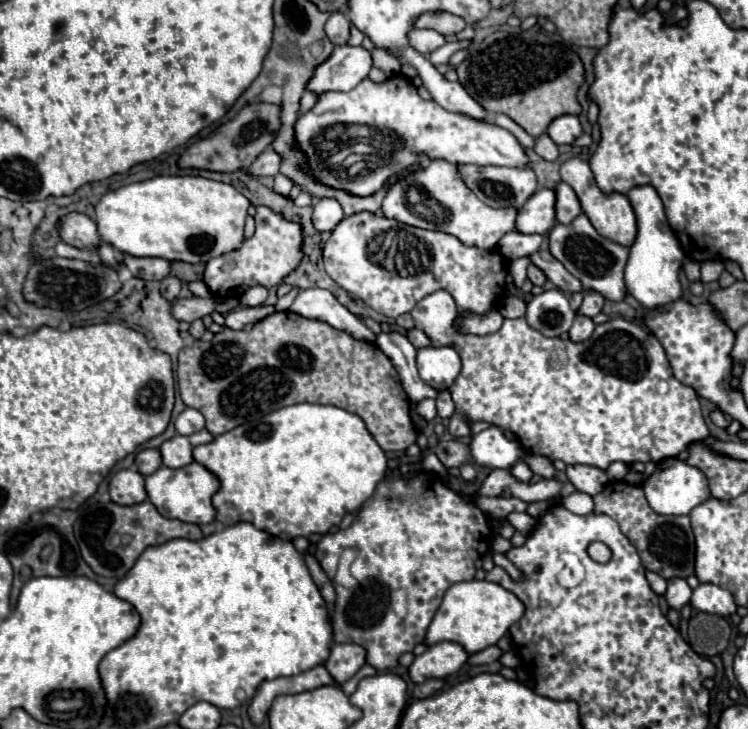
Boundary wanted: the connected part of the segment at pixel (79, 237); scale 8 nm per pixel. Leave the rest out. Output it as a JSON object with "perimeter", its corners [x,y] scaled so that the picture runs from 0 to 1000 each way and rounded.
{"perimeter":[[[91,294],[80,302],[80,324],[99,340],[131,343],[136,329],[128,324],[128,307],[112,294]]]}

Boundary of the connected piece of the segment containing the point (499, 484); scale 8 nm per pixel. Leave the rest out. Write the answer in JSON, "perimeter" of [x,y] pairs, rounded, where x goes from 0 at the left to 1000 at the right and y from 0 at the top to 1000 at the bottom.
{"perimeter":[[[658,645],[655,653],[647,658],[642,678],[647,680],[668,680],[668,675],[676,669],[679,658],[687,658],[682,645]]]}

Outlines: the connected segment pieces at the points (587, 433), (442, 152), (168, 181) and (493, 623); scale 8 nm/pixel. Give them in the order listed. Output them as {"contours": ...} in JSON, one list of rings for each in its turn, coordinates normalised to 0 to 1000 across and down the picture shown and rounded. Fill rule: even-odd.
{"contours":[[[[586,398],[564,409],[548,431],[556,450],[561,450],[580,475],[607,475],[618,491],[618,510],[602,532],[604,549],[610,551],[610,565],[599,579],[599,593],[610,601],[628,595],[628,587],[618,576],[618,568],[623,568],[631,576],[650,576],[668,587],[684,590],[698,615],[709,623],[810,645],[824,631],[845,636],[901,628],[917,609],[939,604],[949,595],[936,565],[930,538],[901,519],[885,472],[877,461],[848,442],[834,436],[813,439],[799,444],[783,469],[773,472],[765,466],[722,461],[722,455],[706,450],[701,436],[674,439],[671,450],[660,458],[620,461],[604,447],[612,433],[612,422],[596,398]]],[[[527,102],[524,107],[516,107],[513,112],[497,112],[495,107],[487,107],[473,123],[468,126],[436,126],[425,132],[425,140],[417,151],[404,156],[393,170],[393,192],[396,200],[412,214],[412,230],[417,230],[417,241],[428,247],[428,252],[460,261],[471,269],[497,269],[511,255],[537,233],[543,233],[551,225],[561,225],[564,214],[572,214],[575,219],[599,219],[604,225],[639,225],[639,228],[703,228],[706,217],[701,211],[701,203],[693,198],[693,192],[674,176],[652,167],[639,167],[634,162],[626,162],[620,156],[607,156],[594,151],[580,137],[561,134],[556,118],[537,102]],[[473,173],[492,173],[497,176],[497,184],[489,189],[473,189]]],[[[209,241],[139,266],[128,280],[128,302],[131,321],[160,346],[265,362],[326,335],[332,283],[332,272],[299,250],[267,241]]],[[[652,796],[612,798],[604,807],[599,807],[599,812],[594,815],[586,840],[578,856],[572,859],[567,883],[578,886],[591,878],[599,878],[615,883],[626,897],[634,897],[652,886],[660,886],[679,867],[679,861],[690,850],[695,850],[698,842],[701,842],[701,829],[668,801]]]]}

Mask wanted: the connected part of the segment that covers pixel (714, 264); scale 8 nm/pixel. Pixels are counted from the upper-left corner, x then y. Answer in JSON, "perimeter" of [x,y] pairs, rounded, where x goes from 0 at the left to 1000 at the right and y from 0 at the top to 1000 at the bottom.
{"perimeter":[[[947,357],[939,362],[939,387],[955,387],[963,379],[963,359],[960,357]]]}

